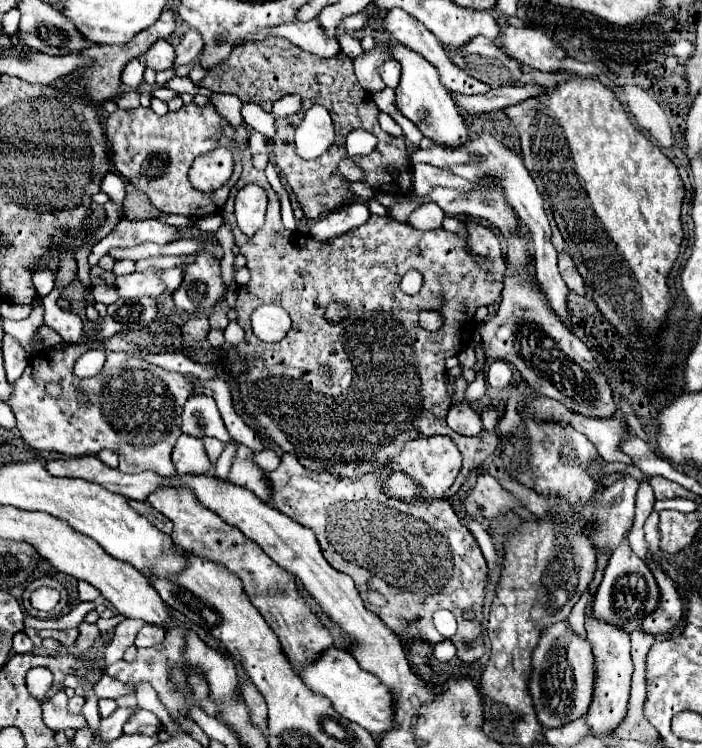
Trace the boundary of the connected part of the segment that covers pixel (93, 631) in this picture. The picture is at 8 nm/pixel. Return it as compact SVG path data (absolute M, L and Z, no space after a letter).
M83 622L83 624L79 626L79 638L77 638L75 652L77 652L79 656L83 656L85 650L91 648L93 640L95 640L99 634L101 634L101 632L99 632L99 628L97 628L95 624L87 624L87 622Z

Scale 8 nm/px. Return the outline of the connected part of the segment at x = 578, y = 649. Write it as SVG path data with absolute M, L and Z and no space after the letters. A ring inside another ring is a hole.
M567 620L555 622L541 632L531 656L529 694L535 704L537 720L543 728L559 728L587 714L595 690L595 658L589 640L579 640Z

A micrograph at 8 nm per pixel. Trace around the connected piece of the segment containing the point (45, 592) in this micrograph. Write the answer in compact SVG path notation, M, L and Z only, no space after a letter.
M37 588L31 594L31 606L37 610L43 610L43 604L57 604L59 602L59 592L55 588Z

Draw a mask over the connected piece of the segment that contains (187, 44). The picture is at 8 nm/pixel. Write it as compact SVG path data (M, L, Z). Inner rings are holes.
M189 28L183 34L181 42L175 46L175 52L177 52L175 66L189 64L191 60L195 60L199 56L201 50L203 50L203 36L199 36L199 32L195 32L195 28Z

